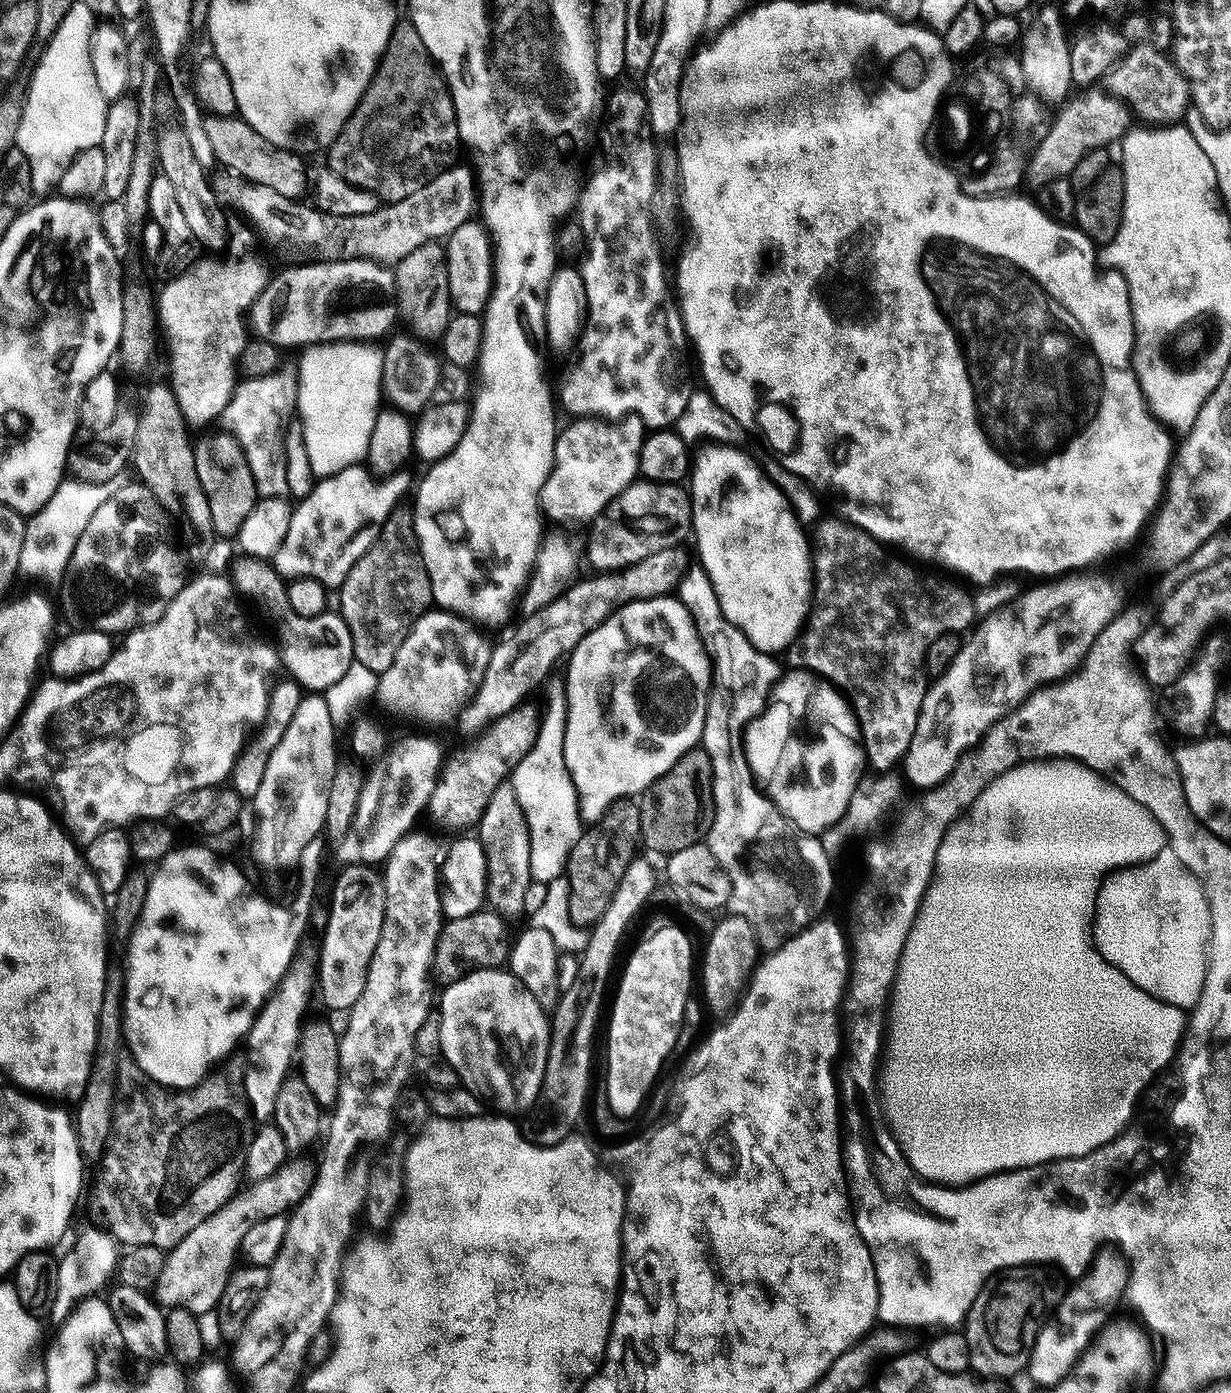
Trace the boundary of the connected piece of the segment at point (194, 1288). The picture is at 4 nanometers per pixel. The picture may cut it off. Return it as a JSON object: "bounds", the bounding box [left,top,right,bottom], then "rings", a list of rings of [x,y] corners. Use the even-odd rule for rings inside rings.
{"bounds":[154,1198,250,1314],"rings":[[[233,1198],[210,1218],[198,1222],[182,1242],[178,1242],[164,1257],[162,1274],[154,1289],[154,1299],[161,1308],[185,1308],[197,1314],[211,1312],[226,1290],[226,1282],[237,1267],[236,1252],[241,1251],[244,1235],[250,1223],[247,1199]]]}

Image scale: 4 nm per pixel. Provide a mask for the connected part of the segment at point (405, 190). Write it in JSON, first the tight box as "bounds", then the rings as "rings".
{"bounds":[326,19,462,204],"rings":[[[401,19],[386,42],[386,50],[378,62],[372,81],[366,86],[358,106],[354,106],[354,114],[350,114],[346,126],[342,126],[338,138],[334,138],[326,150],[326,167],[338,174],[338,178],[376,196],[377,201],[393,204],[402,198],[410,198],[414,190],[422,190],[426,182],[449,171],[457,163],[459,156],[456,155],[460,148],[462,141],[452,91],[440,73],[440,65],[430,50],[426,50],[426,42],[422,42],[411,19]]]}

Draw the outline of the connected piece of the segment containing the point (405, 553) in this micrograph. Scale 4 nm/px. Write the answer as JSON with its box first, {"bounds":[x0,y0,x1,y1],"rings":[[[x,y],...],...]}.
{"bounds":[338,507,433,674],"rings":[[[397,507],[380,529],[380,538],[366,554],[354,562],[338,586],[339,616],[345,620],[353,638],[354,660],[375,674],[390,670],[398,646],[410,634],[416,619],[433,607],[430,574],[420,557],[407,507]]]}

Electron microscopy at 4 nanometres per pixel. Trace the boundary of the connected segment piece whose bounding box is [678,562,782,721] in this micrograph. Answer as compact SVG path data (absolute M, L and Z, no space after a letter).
M692 562L685 567L678 585L678 599L690 614L694 626L700 635L700 641L712 659L712 688L708 691L706 718L748 718L753 721L764 710L772 687L782 675L782 667L775 655L758 650L722 614L722 606L718 602L718 594L714 594L714 586L699 563Z

